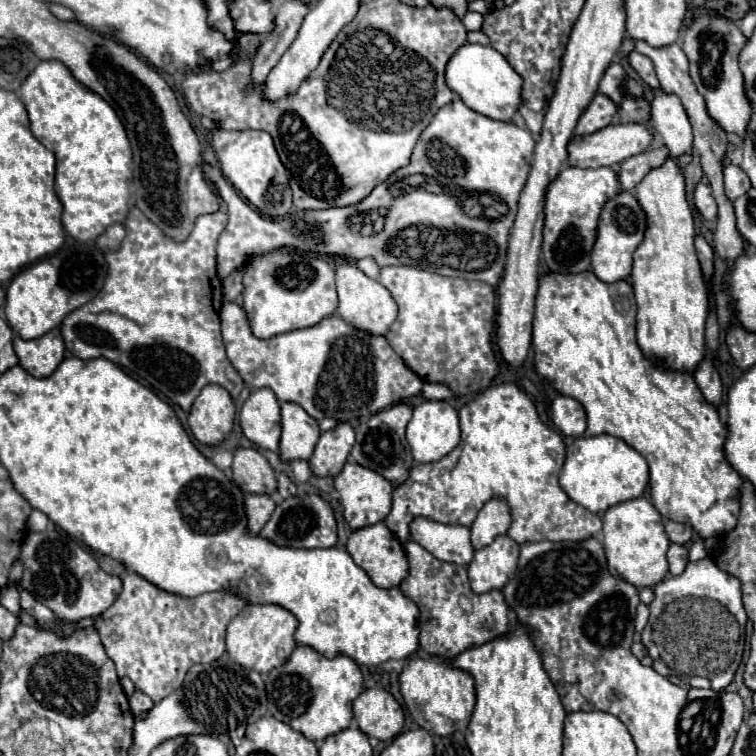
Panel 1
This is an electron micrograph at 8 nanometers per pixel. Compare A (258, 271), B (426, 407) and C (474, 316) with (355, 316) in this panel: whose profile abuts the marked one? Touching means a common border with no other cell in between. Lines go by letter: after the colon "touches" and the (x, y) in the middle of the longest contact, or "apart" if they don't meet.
A: touches (336, 290)
B: apart
C: touches (394, 302)

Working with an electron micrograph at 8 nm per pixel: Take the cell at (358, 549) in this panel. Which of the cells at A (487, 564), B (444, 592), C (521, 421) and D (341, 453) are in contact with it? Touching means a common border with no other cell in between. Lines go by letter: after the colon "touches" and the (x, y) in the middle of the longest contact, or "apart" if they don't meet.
A: apart
B: touches (408, 564)
C: touches (392, 532)
D: apart

